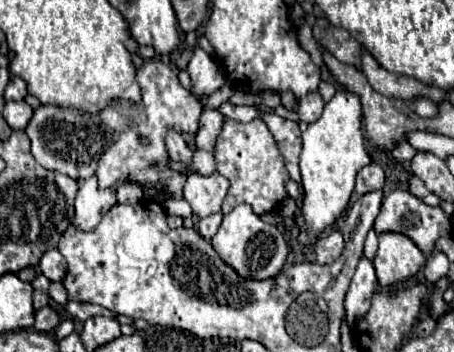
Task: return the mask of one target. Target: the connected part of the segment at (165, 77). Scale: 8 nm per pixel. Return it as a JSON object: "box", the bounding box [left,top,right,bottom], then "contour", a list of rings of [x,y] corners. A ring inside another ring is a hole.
{"box":[25,57,201,199],"contour":[[[159,57],[145,61],[145,65],[137,69],[137,83],[143,91],[141,103],[133,105],[129,101],[117,101],[97,115],[61,109],[55,105],[41,105],[35,109],[33,119],[25,129],[31,139],[31,153],[35,161],[45,169],[65,173],[75,181],[97,173],[99,187],[113,187],[121,177],[141,183],[165,183],[169,197],[181,199],[185,175],[167,167],[169,157],[163,139],[167,125],[173,125],[179,133],[197,133],[197,127],[201,127],[201,103],[197,103],[189,91],[179,85],[177,71],[165,65]],[[139,133],[149,137],[149,147],[139,145]]]}

